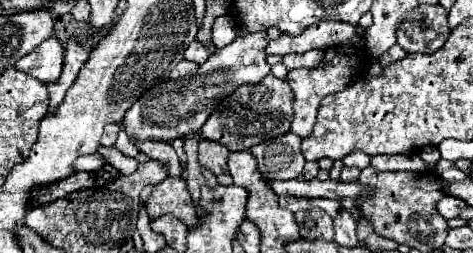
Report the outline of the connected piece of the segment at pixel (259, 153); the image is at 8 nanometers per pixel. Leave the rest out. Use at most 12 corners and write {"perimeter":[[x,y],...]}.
{"perimeter":[[300,136],[250,148],[258,170],[270,180],[302,174]]}

